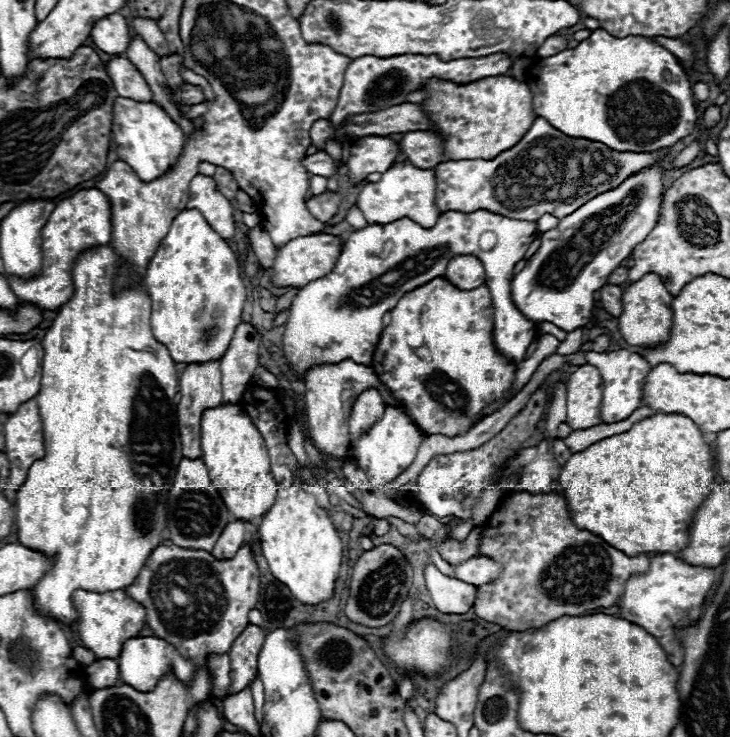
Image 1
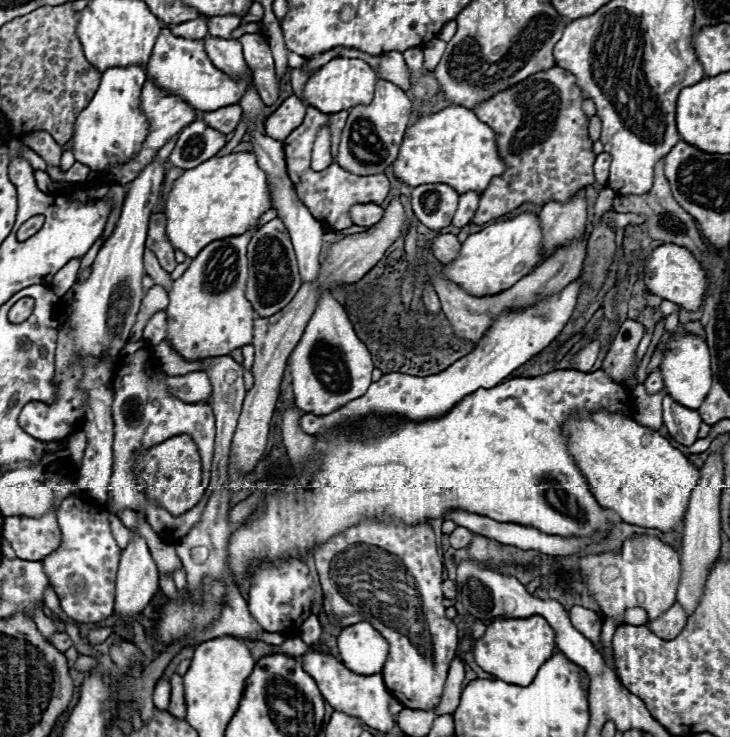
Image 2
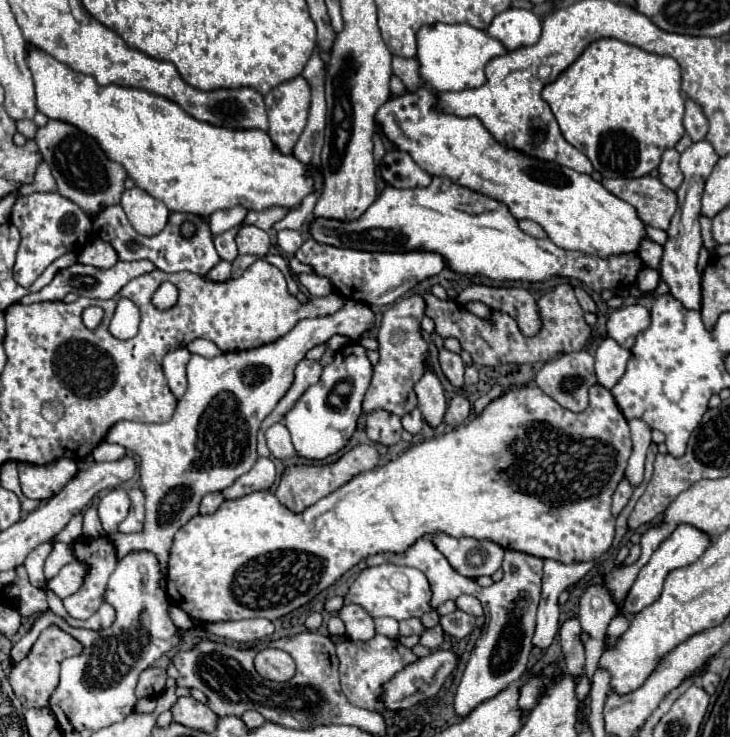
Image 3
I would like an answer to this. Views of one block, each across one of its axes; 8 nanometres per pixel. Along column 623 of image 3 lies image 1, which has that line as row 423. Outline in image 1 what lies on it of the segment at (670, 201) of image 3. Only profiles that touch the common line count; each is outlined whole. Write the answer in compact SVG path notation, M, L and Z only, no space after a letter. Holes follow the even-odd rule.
M210 360L202 364L188 364L180 378L180 404L178 404L178 430L182 436L182 454L190 458L200 458L200 418L206 408L214 408L222 404L222 386L220 386L220 362Z

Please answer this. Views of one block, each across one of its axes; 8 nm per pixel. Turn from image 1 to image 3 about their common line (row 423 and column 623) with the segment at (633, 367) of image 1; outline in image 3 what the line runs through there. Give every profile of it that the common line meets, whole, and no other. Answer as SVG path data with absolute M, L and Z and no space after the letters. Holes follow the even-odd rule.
M688 524L678 526L678 528L674 530L674 534L672 534L666 542L662 542L662 544L658 546L658 550L652 554L650 562L640 570L640 574L638 574L634 586L630 588L630 592L628 592L628 596L626 596L626 600L624 600L622 608L620 608L620 612L624 612L628 618L632 618L634 614L642 612L646 606L650 606L652 602L656 602L656 600L660 598L660 594L662 594L662 586L664 586L666 576L668 576L672 570L676 570L676 568L684 568L684 566L694 564L694 562L704 554L704 550L706 550L708 546L710 546L710 538L708 538L704 532L700 532L700 530L696 530L694 526L688 526Z

